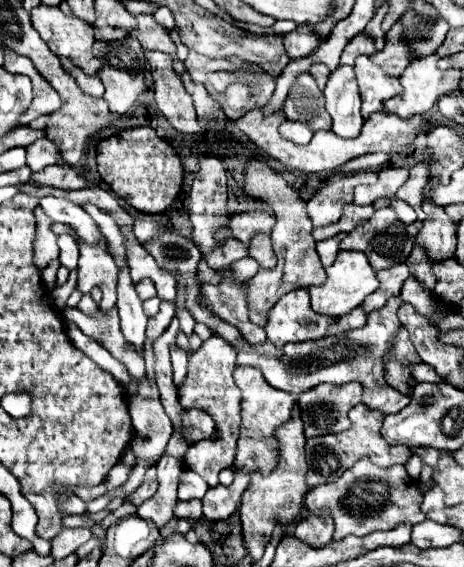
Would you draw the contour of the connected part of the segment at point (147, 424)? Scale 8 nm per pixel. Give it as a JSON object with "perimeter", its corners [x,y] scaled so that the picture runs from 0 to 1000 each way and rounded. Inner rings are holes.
{"perimeter":[[[317,667],[304,674],[295,695],[291,695],[291,698],[282,702],[282,709],[278,709],[278,730],[282,730],[287,755],[291,755],[291,769],[287,769],[287,776],[282,776],[282,783],[278,783],[278,794],[291,801],[291,818],[287,818],[287,825],[282,825],[282,832],[278,832],[274,850],[265,854],[265,864],[261,864],[256,875],[252,875],[248,882],[239,882],[239,889],[231,892],[235,899],[256,896],[256,892],[265,889],[265,878],[269,878],[274,871],[291,868],[291,864],[304,857],[317,825],[321,825],[330,815],[338,815],[343,804],[356,797],[360,776],[364,776],[369,762],[373,762],[373,755],[369,755],[369,741],[364,741],[364,734],[356,730],[347,709],[343,709],[343,688],[338,688],[338,681],[321,677]]]}

